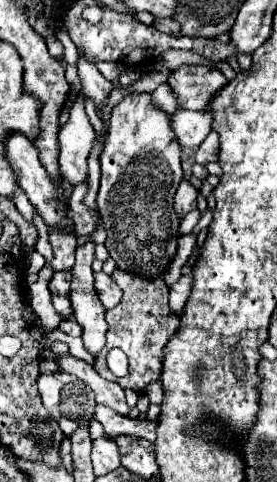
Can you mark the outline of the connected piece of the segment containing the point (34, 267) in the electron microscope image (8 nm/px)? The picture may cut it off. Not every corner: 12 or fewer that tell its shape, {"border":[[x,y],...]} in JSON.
{"border":[[37,251],[29,256],[27,273],[39,273],[46,261]]}

